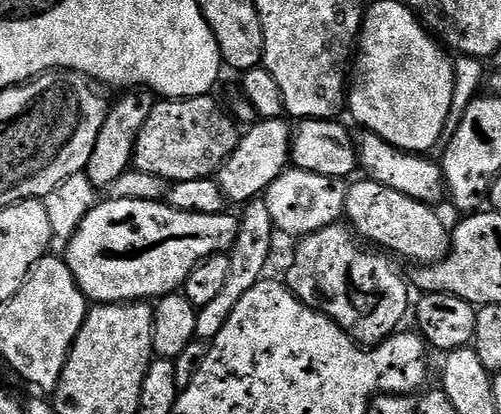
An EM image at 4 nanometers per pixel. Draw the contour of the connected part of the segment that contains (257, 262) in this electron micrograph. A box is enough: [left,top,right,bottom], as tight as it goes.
[196,200,276,340]

